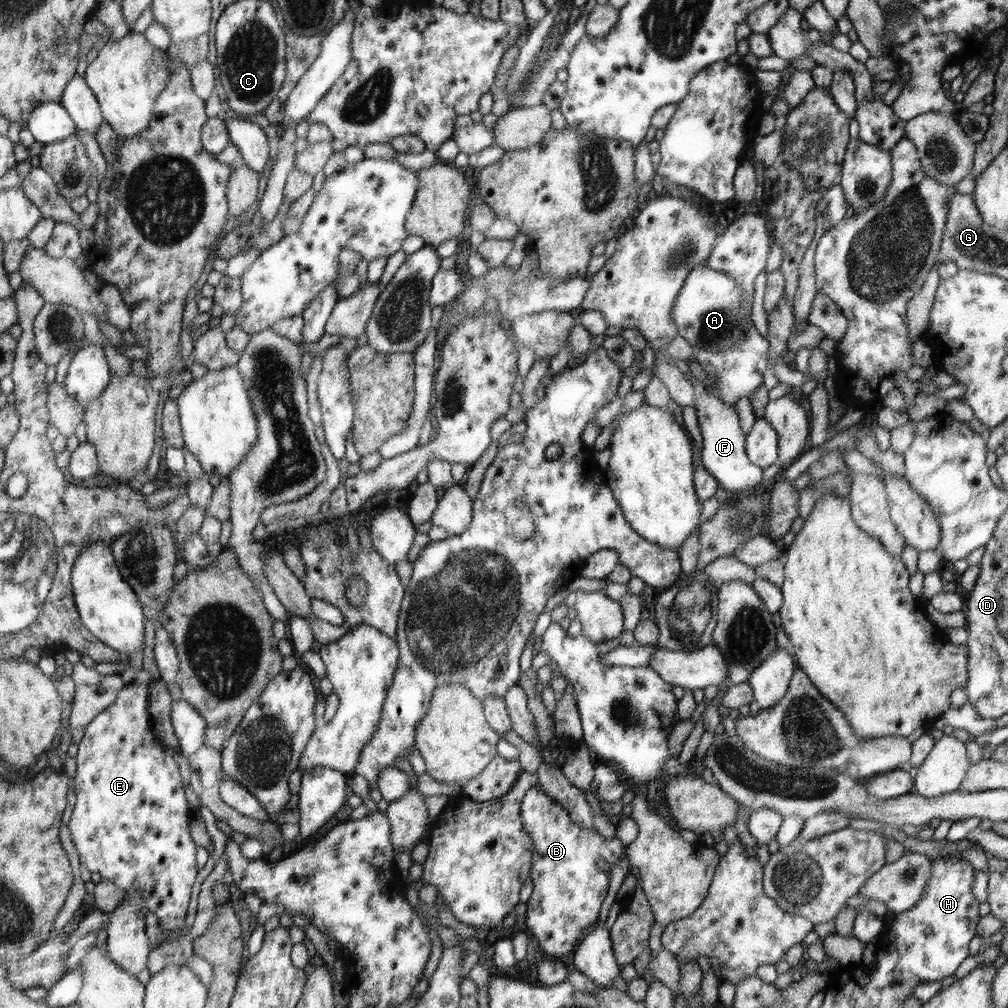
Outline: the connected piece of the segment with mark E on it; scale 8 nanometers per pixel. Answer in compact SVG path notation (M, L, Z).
M134 683L124 685L124 688L118 692L114 702L102 712L98 714L90 724L85 727L84 736L78 744L78 754L74 763L77 765L75 788L76 804L68 823L70 836L80 858L82 868L86 868L90 872L98 872L101 878L113 882L120 890L131 890L137 888L144 898L145 907L157 916L159 925L176 933L180 927L184 925L184 919L188 914L188 903L190 902L190 892L192 892L192 884L196 882L196 844L192 842L190 834L190 806L188 806L188 796L184 796L184 788L182 788L183 778L180 778L180 770L178 770L178 758L180 752L176 748L167 748L162 746L154 732L152 732L151 718L149 716L148 705L148 683Z

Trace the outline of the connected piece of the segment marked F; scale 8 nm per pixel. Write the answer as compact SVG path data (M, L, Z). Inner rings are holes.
M706 390L695 400L694 406L698 426L702 435L701 464L728 492L728 495L739 495L756 491L763 481L763 469L749 461L745 451L745 432L740 429L740 418L734 405L724 402L720 397Z

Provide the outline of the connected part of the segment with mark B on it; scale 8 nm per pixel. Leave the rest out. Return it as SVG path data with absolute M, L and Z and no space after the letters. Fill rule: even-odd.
M539 785L530 788L524 796L520 816L532 841L533 893L526 902L526 928L536 936L543 954L569 961L575 946L597 924L600 906L608 894L610 871L598 868L598 861L604 860L613 868L626 847L617 835L606 838L595 828L587 829L575 823L569 812L542 792Z

